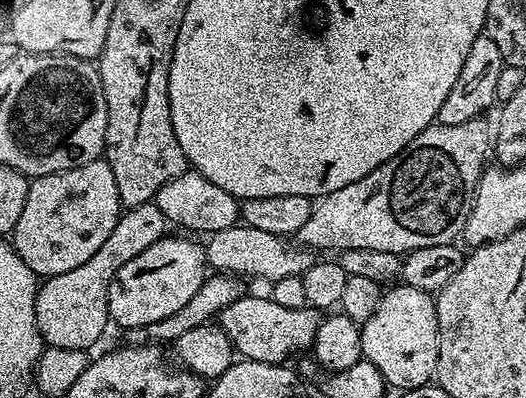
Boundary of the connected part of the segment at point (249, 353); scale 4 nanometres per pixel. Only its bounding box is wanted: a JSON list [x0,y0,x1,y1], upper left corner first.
[216,293,323,363]

